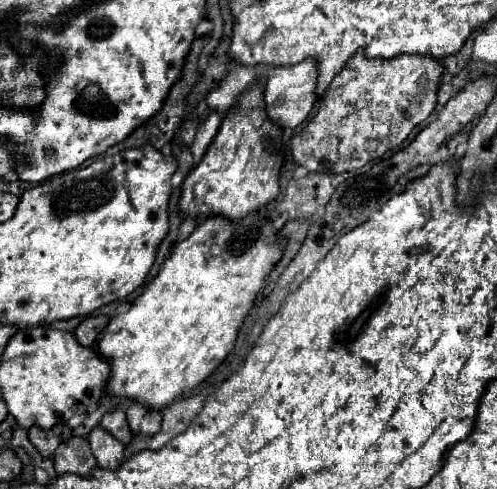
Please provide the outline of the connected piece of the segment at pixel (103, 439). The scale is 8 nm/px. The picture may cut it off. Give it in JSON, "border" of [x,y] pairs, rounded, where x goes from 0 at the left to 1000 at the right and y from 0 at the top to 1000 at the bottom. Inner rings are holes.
{"border":[[[191,871],[183,879],[179,908],[183,908],[187,933],[195,937],[195,949],[203,957],[231,961],[231,957],[243,953],[243,941],[252,941],[252,933],[247,933],[252,912],[231,892],[223,892],[211,875],[203,875],[203,871]]]}

